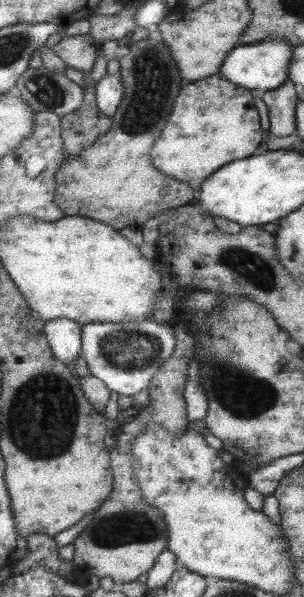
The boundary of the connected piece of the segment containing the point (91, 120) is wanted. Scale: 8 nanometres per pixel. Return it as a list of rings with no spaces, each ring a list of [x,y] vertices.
[[[83,86],[82,89],[84,90],[81,106],[68,115],[61,116],[62,133],[60,133],[60,137],[63,139],[63,149],[66,155],[78,155],[84,148],[92,146],[100,136],[110,130],[112,125],[111,117],[101,115],[97,110],[94,88],[88,86],[85,89]]]

